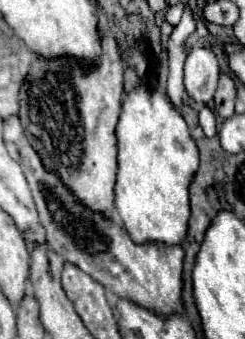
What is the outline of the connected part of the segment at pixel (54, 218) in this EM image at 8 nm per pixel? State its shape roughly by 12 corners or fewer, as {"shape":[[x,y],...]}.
{"shape":[[29,144],[47,244],[117,296],[183,312],[181,246],[135,244]]}

